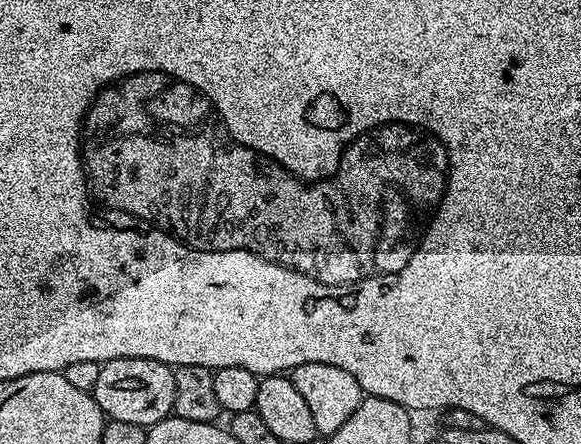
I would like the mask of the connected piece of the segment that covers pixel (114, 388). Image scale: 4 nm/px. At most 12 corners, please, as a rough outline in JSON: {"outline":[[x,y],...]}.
{"outline":[[102,365],[91,392],[106,419],[144,428],[173,414],[174,367]]}

